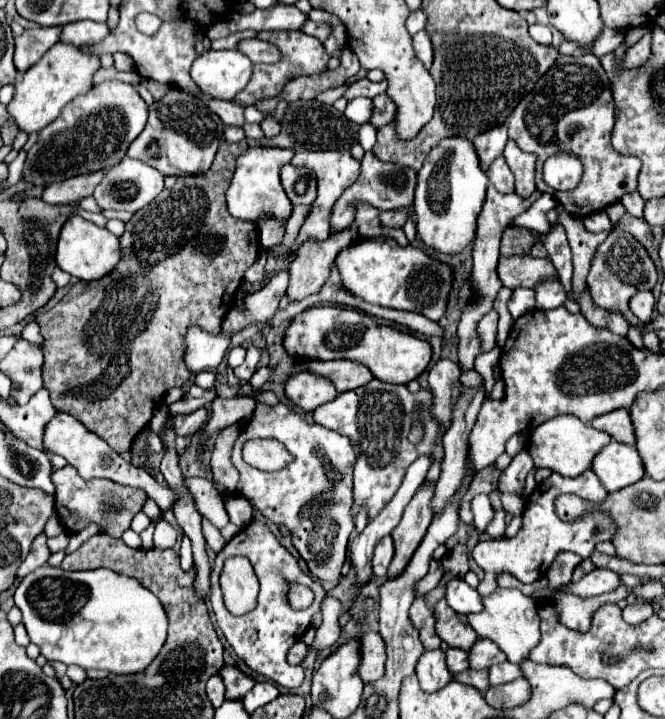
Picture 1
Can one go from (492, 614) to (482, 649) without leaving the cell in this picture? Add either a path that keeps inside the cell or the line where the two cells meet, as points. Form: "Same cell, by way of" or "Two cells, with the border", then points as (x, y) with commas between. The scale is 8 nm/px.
Two cells, with the border (478, 638), (490, 639), (492, 642), (495, 642), (496, 646), (501, 651), (503, 651), (503, 653), (507, 656), (507, 660)

